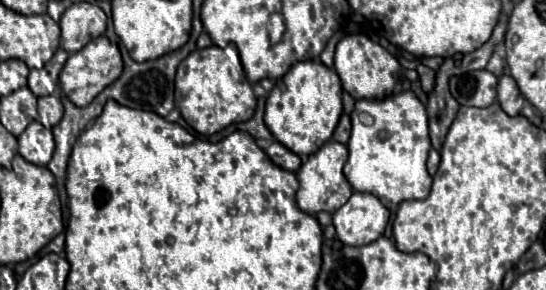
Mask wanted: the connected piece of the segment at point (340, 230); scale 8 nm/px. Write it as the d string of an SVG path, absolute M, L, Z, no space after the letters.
M352 192L350 200L332 218L338 238L348 246L364 246L378 240L388 224L388 208L372 194Z

